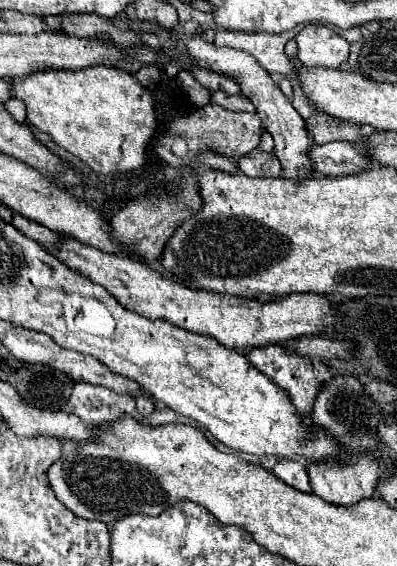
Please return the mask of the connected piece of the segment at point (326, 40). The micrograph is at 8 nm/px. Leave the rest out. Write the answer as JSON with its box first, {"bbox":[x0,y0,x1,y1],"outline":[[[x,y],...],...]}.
{"bbox":[296,24,350,68],"outline":[[[322,24],[304,26],[298,32],[296,42],[298,42],[298,60],[306,66],[340,68],[340,64],[348,58],[350,50],[350,44],[340,34]]]}

